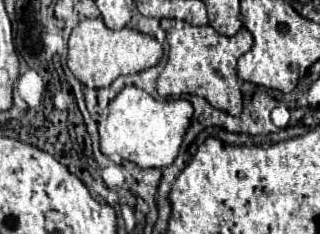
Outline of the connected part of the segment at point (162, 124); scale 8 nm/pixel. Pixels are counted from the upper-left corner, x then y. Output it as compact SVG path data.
M130 85L124 87L108 105L108 117L100 123L100 151L120 155L138 167L168 167L174 163L190 125L192 103L186 99L154 99L146 91Z

